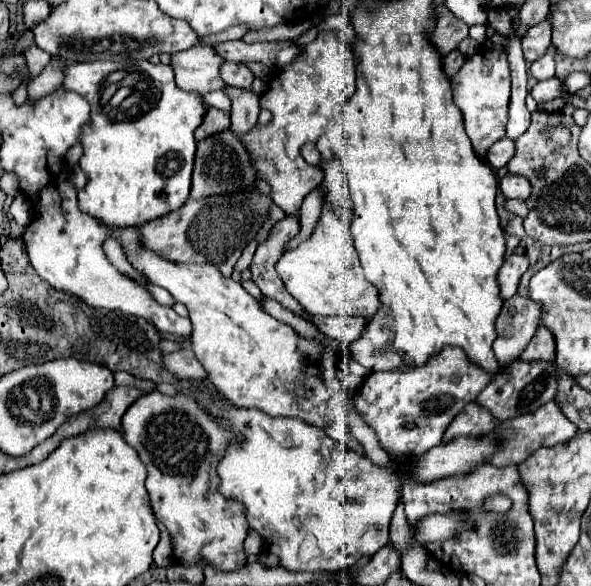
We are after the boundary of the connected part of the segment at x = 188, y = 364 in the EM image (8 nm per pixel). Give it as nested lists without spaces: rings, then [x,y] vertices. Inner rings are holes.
[[[190,342],[184,344],[182,352],[174,352],[174,354],[166,354],[164,356],[164,364],[170,372],[174,372],[178,378],[194,378],[194,380],[208,380],[208,372],[206,368],[194,358],[192,350],[190,350]]]

